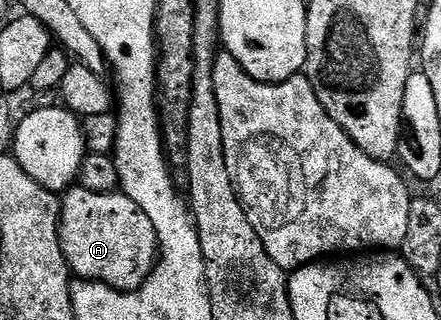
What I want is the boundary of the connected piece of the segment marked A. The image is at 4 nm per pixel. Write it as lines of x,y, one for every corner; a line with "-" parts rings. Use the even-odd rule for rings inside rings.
71,187
61,202
58,234
64,259
75,278
99,281
121,293
131,293
150,278
160,256
156,227
152,227
152,219
144,215
144,211
140,211
125,193
97,193

